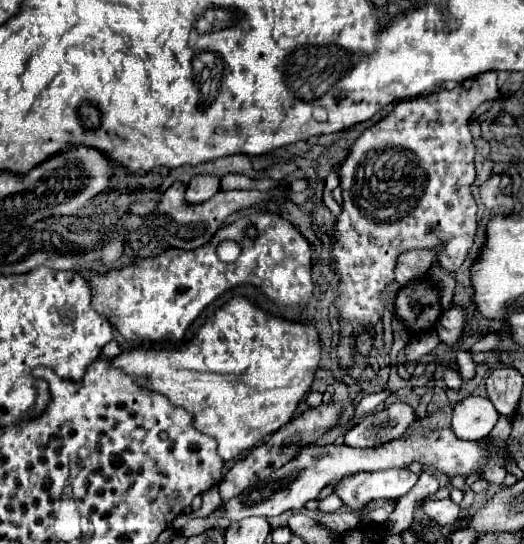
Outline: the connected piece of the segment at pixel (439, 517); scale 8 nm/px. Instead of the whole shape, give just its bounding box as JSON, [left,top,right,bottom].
[422,498,460,526]

